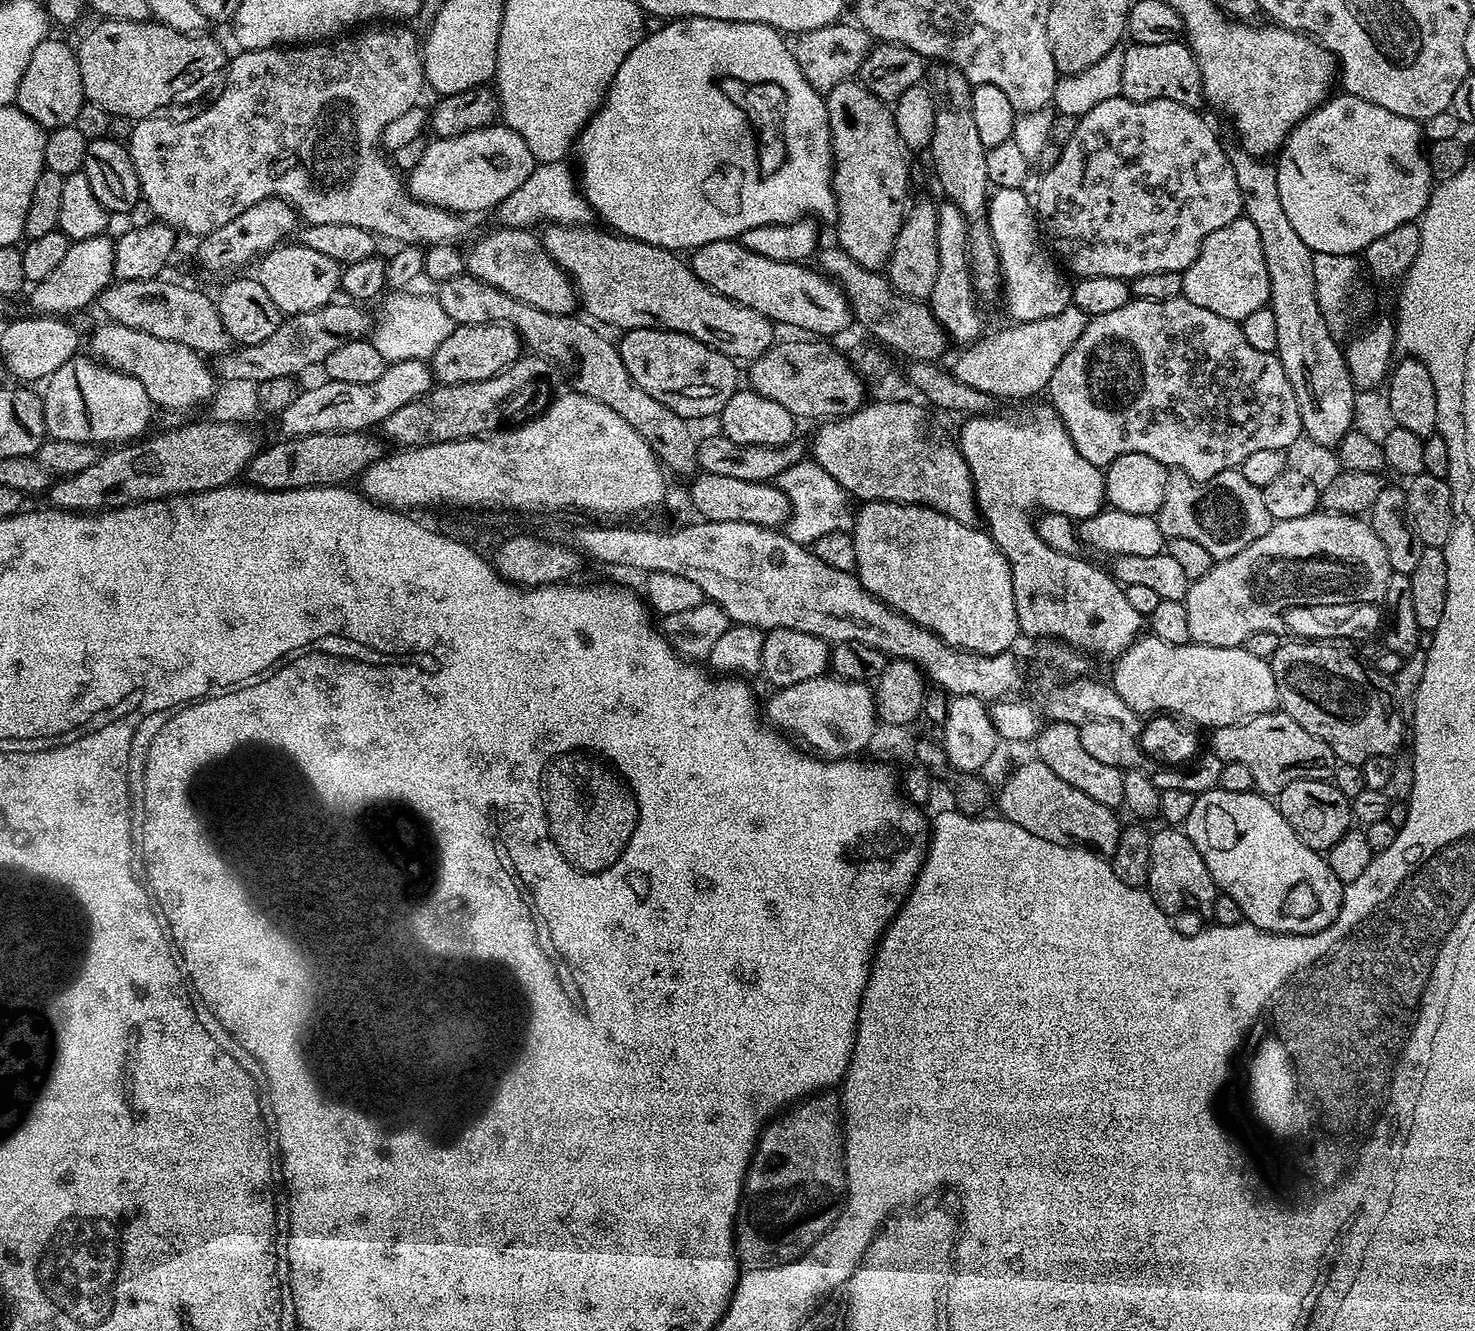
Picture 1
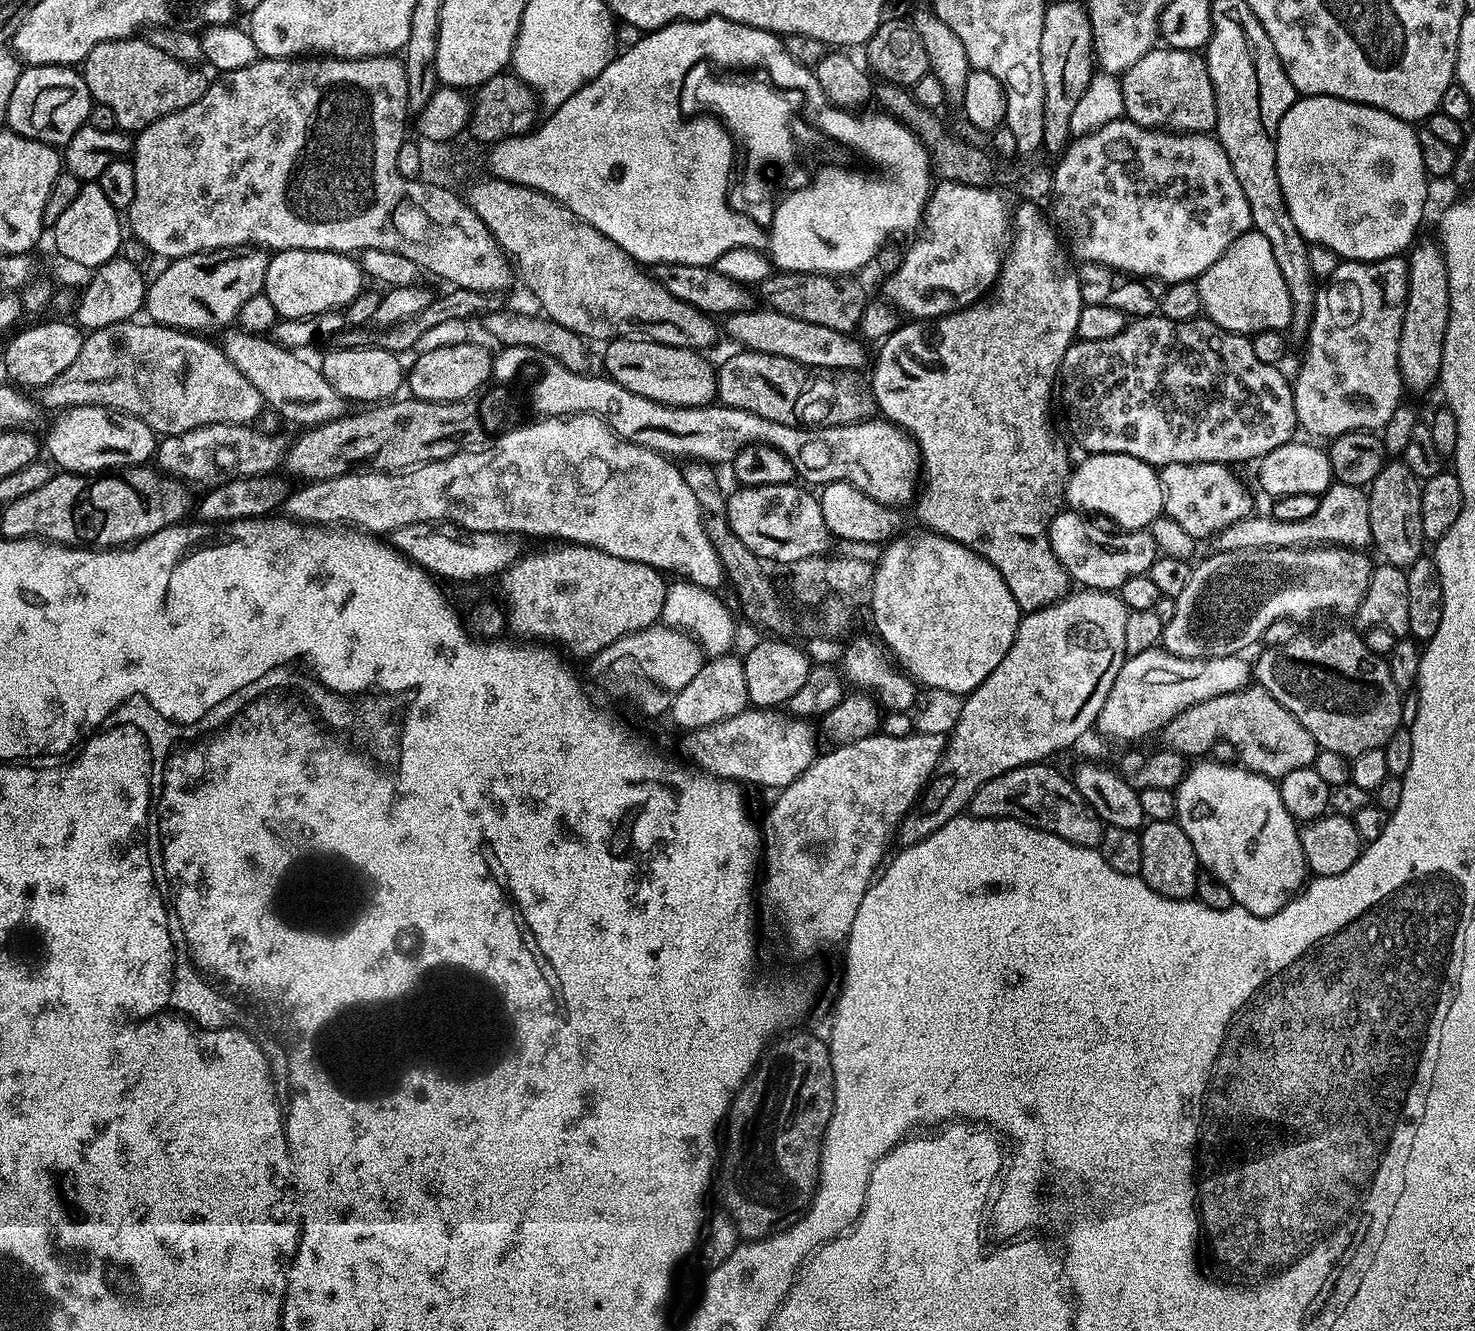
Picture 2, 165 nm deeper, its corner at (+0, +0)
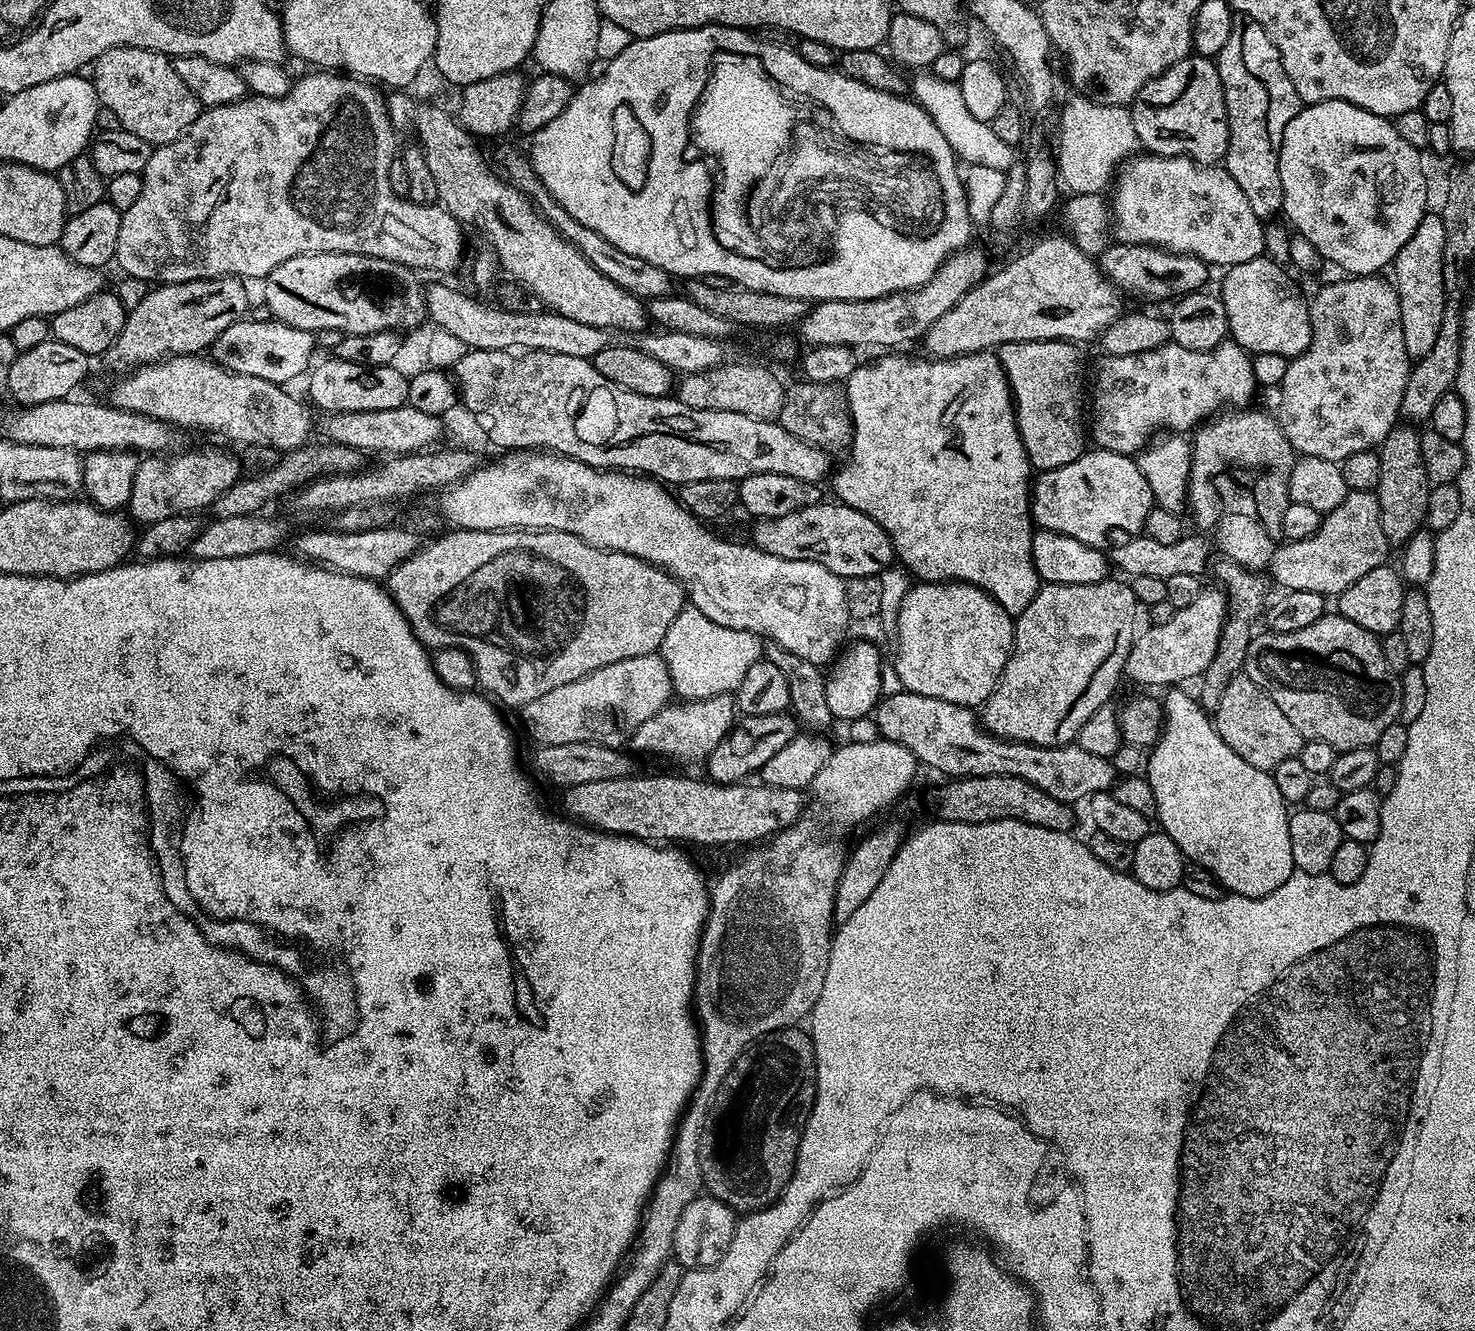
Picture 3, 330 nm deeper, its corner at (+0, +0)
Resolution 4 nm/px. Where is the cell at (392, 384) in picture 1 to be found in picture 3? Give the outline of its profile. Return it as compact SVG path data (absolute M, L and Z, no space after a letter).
M196 448L193 452L175 452L173 451L171 454L148 454L137 463L134 474L134 490L130 490L126 509L127 515L132 515L133 518L131 517L131 519L137 525L140 523L140 526L147 526L162 518L196 514L199 508L211 509L217 498L226 494L226 490L230 490L230 486L234 486L236 481L241 479L242 472L240 472L239 462L230 453L223 452L220 448Z

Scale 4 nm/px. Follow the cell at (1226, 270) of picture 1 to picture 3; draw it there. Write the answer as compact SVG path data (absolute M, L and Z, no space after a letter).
M1267 255L1250 262L1233 264L1223 273L1224 281L1218 287L1218 295L1226 306L1229 337L1249 354L1282 354L1300 356L1310 346L1309 301L1304 300L1296 284L1288 280L1284 268Z

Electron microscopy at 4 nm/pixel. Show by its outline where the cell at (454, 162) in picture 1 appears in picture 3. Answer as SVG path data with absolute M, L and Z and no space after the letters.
M707 24L701 28L679 28L657 36L641 36L633 39L632 44L626 46L626 50L622 50L622 54L618 54L618 58L607 61L603 68L604 73L601 76L596 76L593 80L585 79L583 81L585 84L581 88L579 85L573 91L566 110L562 110L562 114L558 114L558 118L554 118L554 122L546 122L546 126L531 133L532 145L526 149L526 155L532 168L536 171L536 177L543 182L552 197L564 207L566 214L570 214L570 218L582 222L582 226L590 226L590 230L594 230L594 234L602 234L602 238L606 238L606 242L618 246L618 250L624 251L625 254L634 254L634 258L646 258L646 262L651 262L654 266L666 270L668 275L673 278L719 276L721 281L731 282L741 288L762 290L766 294L782 294L782 298L798 298L809 302L878 299L895 292L922 287L923 284L934 278L935 272L947 262L952 253L969 247L968 239L972 236L974 225L968 213L968 198L964 193L962 168L958 163L958 157L954 154L950 142L946 142L942 130L938 130L938 126L934 124L934 118L930 118L930 114L926 114L926 110L922 110L922 106L911 98L871 89L870 86L863 85L862 82L855 81L852 77L843 76L835 67L810 66L810 62L806 62L806 58L802 58L799 51L767 45L751 31L731 28L725 24Z

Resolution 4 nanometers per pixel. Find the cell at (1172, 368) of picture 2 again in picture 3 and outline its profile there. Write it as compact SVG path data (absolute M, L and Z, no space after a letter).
M1169 342L1142 354L1105 355L1103 359L1092 384L1090 440L1096 448L1104 448L1108 452L1139 453L1155 428L1164 428L1160 430L1172 434L1187 433L1187 428L1195 429L1229 406L1251 405L1252 395L1258 391L1252 356L1235 342L1219 344L1214 346L1214 350L1186 350L1186 346Z

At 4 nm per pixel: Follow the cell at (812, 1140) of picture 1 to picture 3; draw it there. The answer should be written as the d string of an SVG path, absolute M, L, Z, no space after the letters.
M793 1026L791 1028L779 1028L777 1032L772 1032L763 1040L752 1045L735 1064L732 1065L732 1072L727 1078L728 1105L725 1106L724 1112L728 1117L724 1120L724 1145L719 1148L716 1144L705 1143L700 1150L700 1179L707 1195L714 1199L720 1200L726 1206L735 1209L737 1213L747 1214L756 1212L760 1208L769 1208L776 1203L784 1193L784 1188L792 1178L792 1171L796 1168L796 1155L800 1145L800 1133L803 1132L808 1115L812 1109L812 1103L816 1097L816 1055L812 1045L811 1035L807 1031L803 1032L803 1027Z

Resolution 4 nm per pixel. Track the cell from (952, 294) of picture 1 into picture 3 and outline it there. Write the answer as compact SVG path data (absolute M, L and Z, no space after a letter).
M989 350L986 352L971 352L965 356L951 356L945 360L939 358L925 358L920 356L888 356L892 354L882 354L886 356L880 356L877 360L872 360L869 364L861 363L854 370L854 374L850 374L850 378L846 381L846 391L848 393L848 409L852 415L852 442L850 445L850 453L852 452L852 464L844 464L836 471L833 471L830 476L832 480L832 492L837 501L846 506L850 506L854 510L858 510L862 514L866 514L870 518L874 518L874 522L878 522L878 526L882 526L882 530L888 532L888 536L892 539L892 547L895 555L898 557L899 563L903 565L905 569L917 581L920 582L959 582L962 584L973 584L988 592L992 597L1001 604L1010 615L1015 618L1022 614L1022 610L1026 610L1026 606L1030 606L1030 602L1035 598L1036 592L1042 587L1042 581L1040 576L1034 570L1032 565L1032 534L1034 531L1034 525L1032 523L1032 505L1030 503L1030 485L1034 480L1034 469L1027 456L1026 446L1023 445L1022 438L1019 436L1019 428L1016 425L1016 407L1013 404L1012 391L1008 387L1007 376L1004 373L1003 366L1000 364L1000 360L995 351Z

